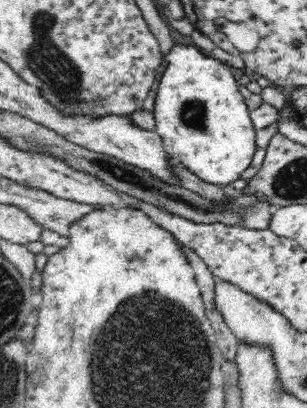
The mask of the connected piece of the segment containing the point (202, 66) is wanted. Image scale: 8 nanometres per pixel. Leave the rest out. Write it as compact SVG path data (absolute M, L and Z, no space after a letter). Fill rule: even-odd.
M174 45L165 60L169 65L160 79L153 110L155 132L163 139L164 151L198 176L198 179L207 184L228 187L250 167L257 149L257 130L244 97L240 94L240 85L227 63L212 58L196 46Z

